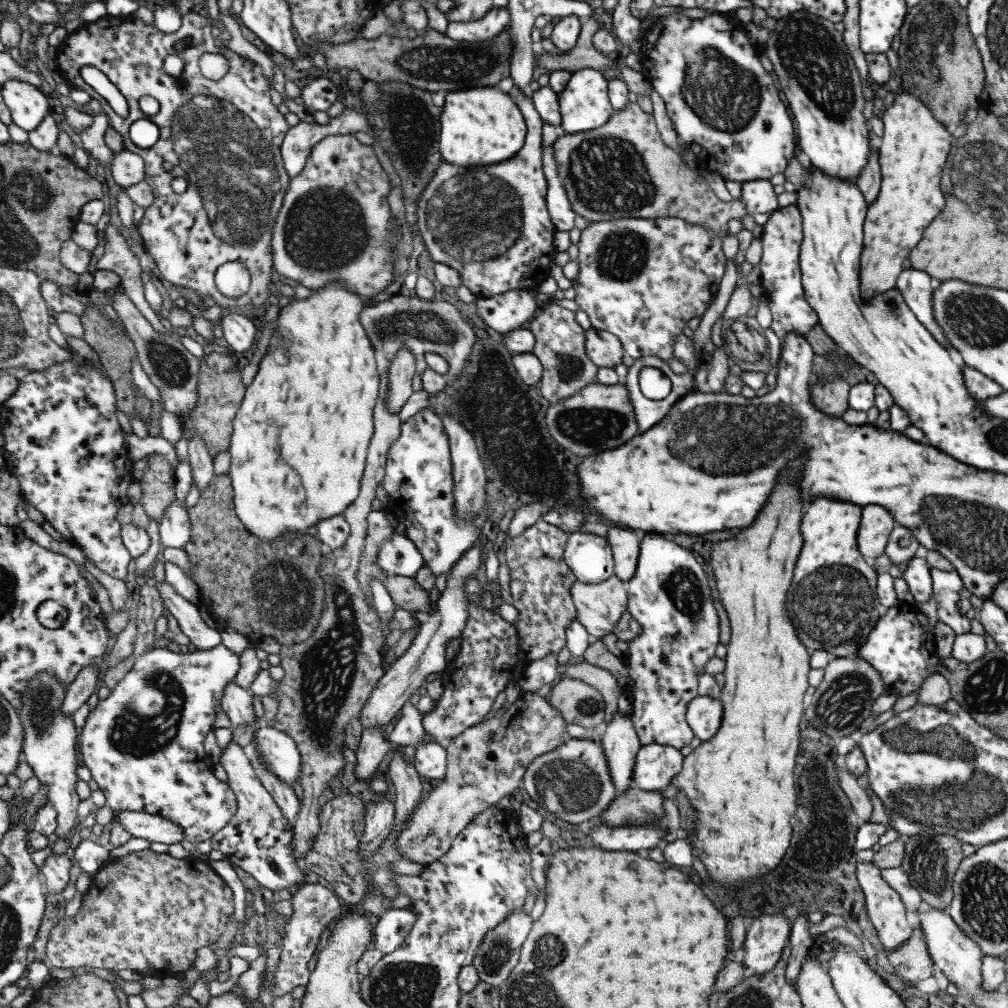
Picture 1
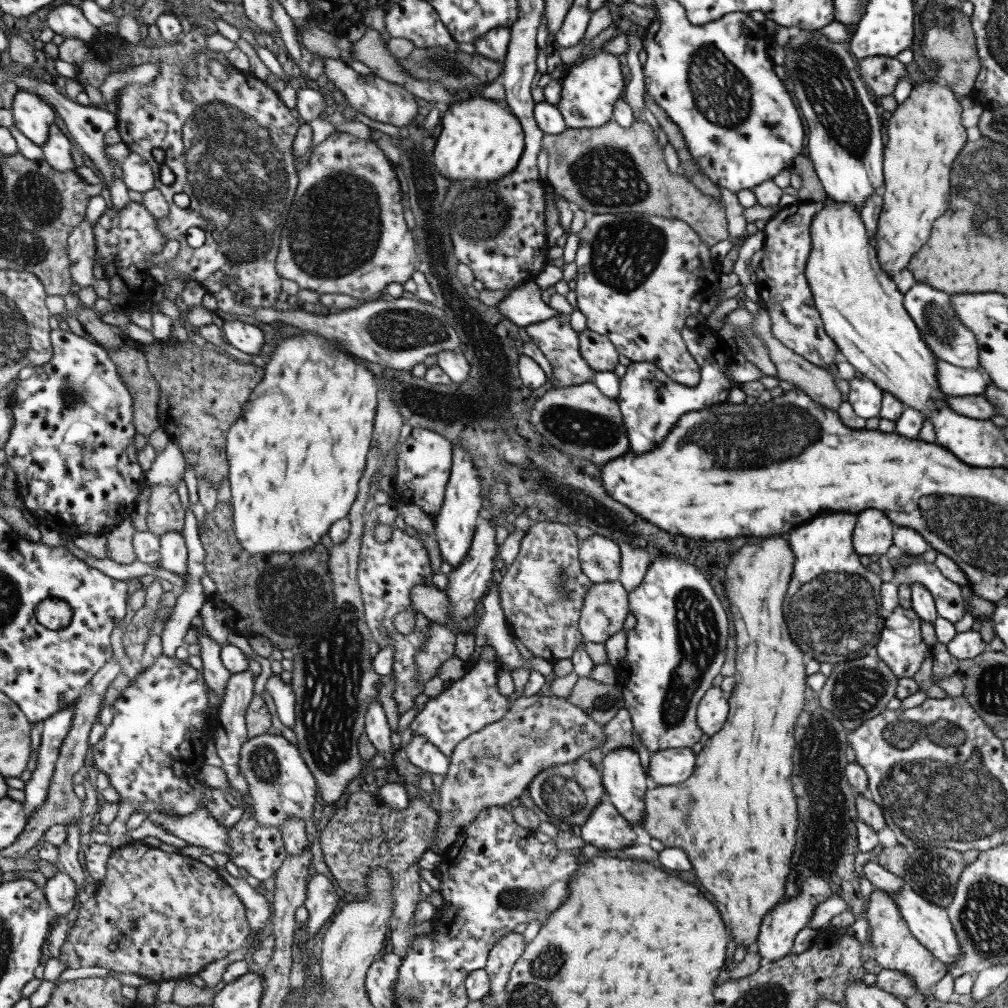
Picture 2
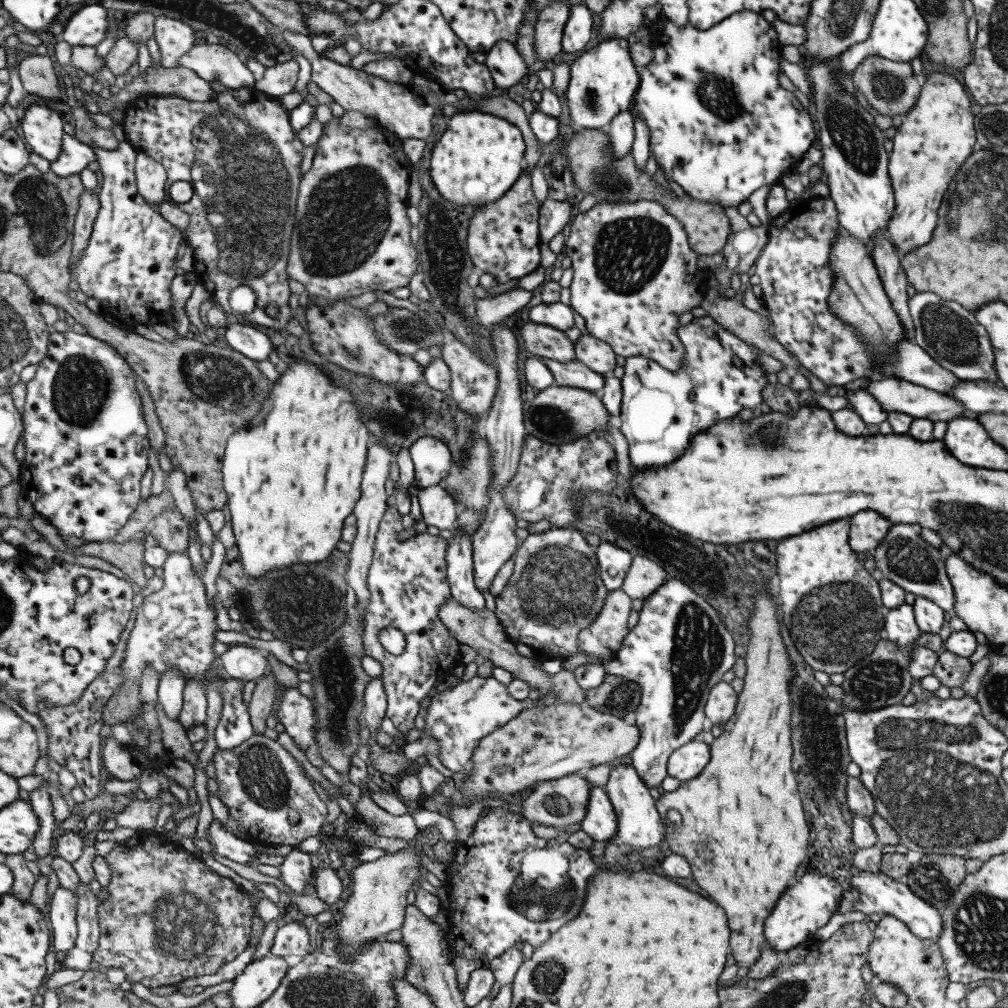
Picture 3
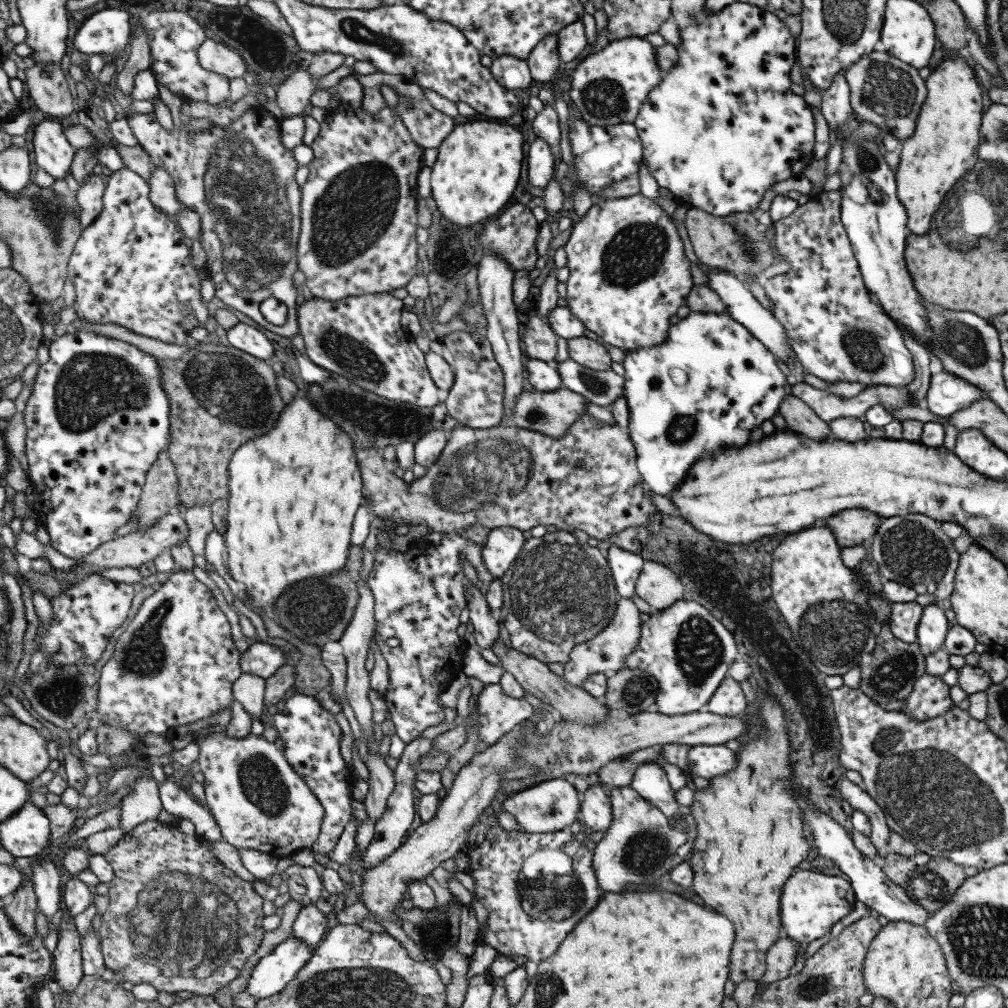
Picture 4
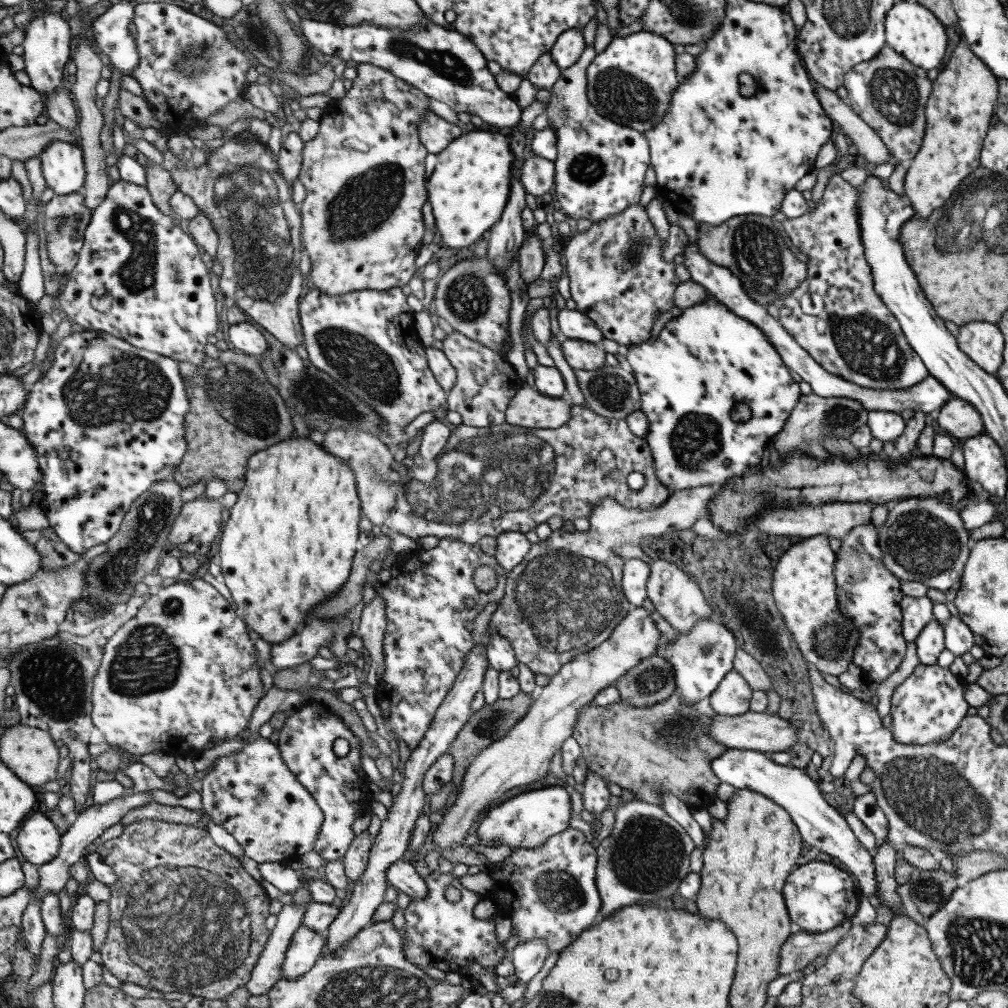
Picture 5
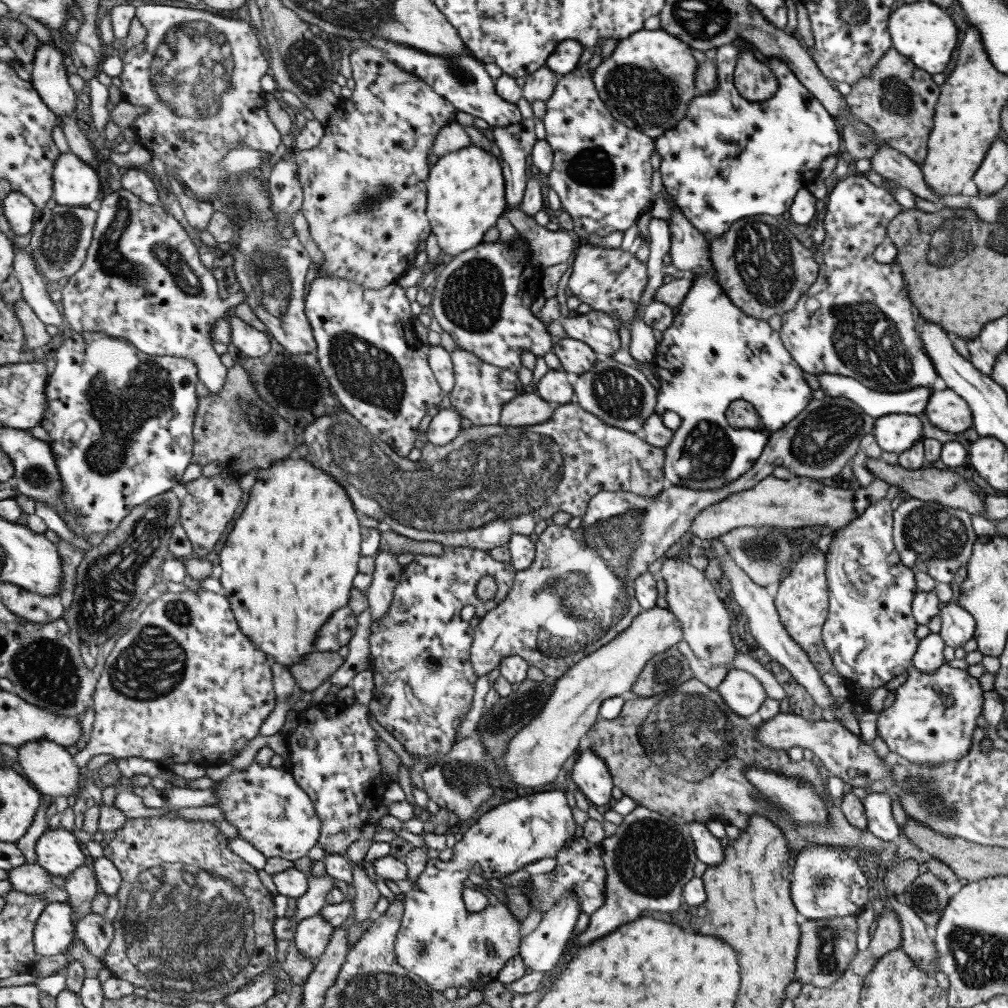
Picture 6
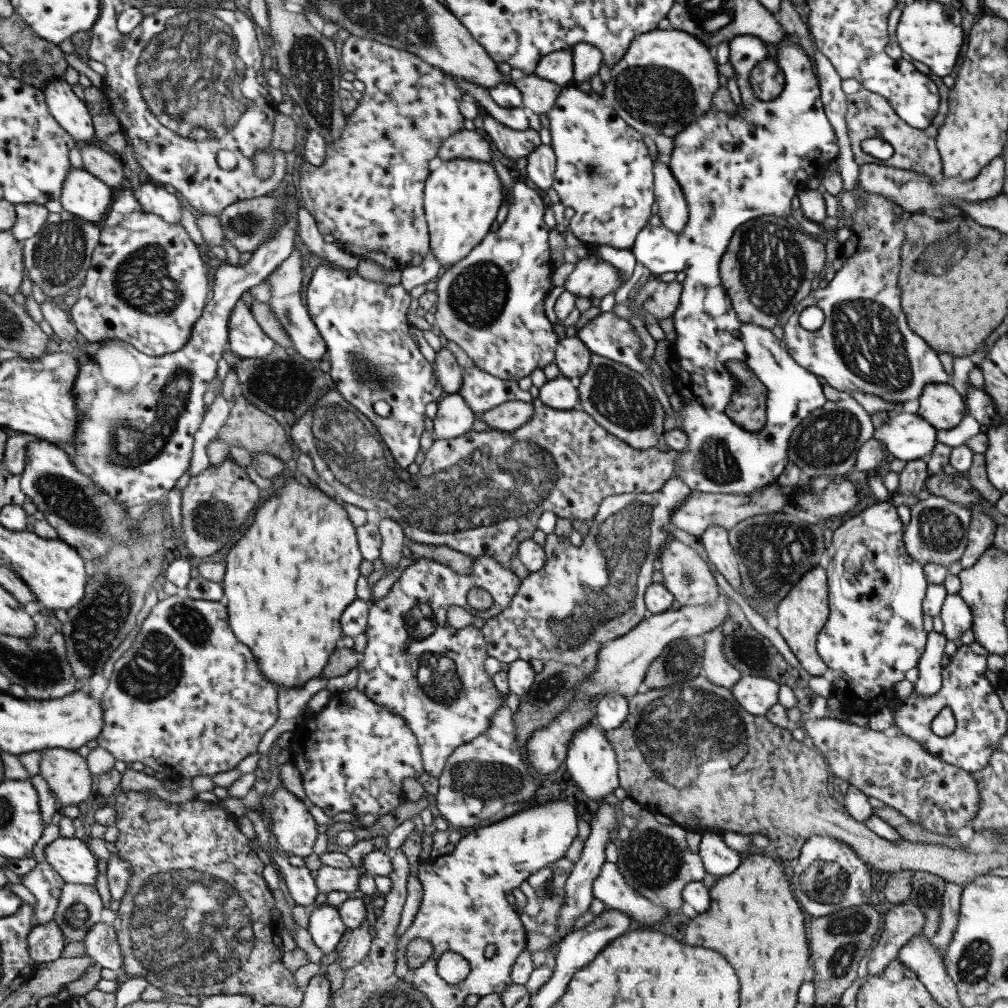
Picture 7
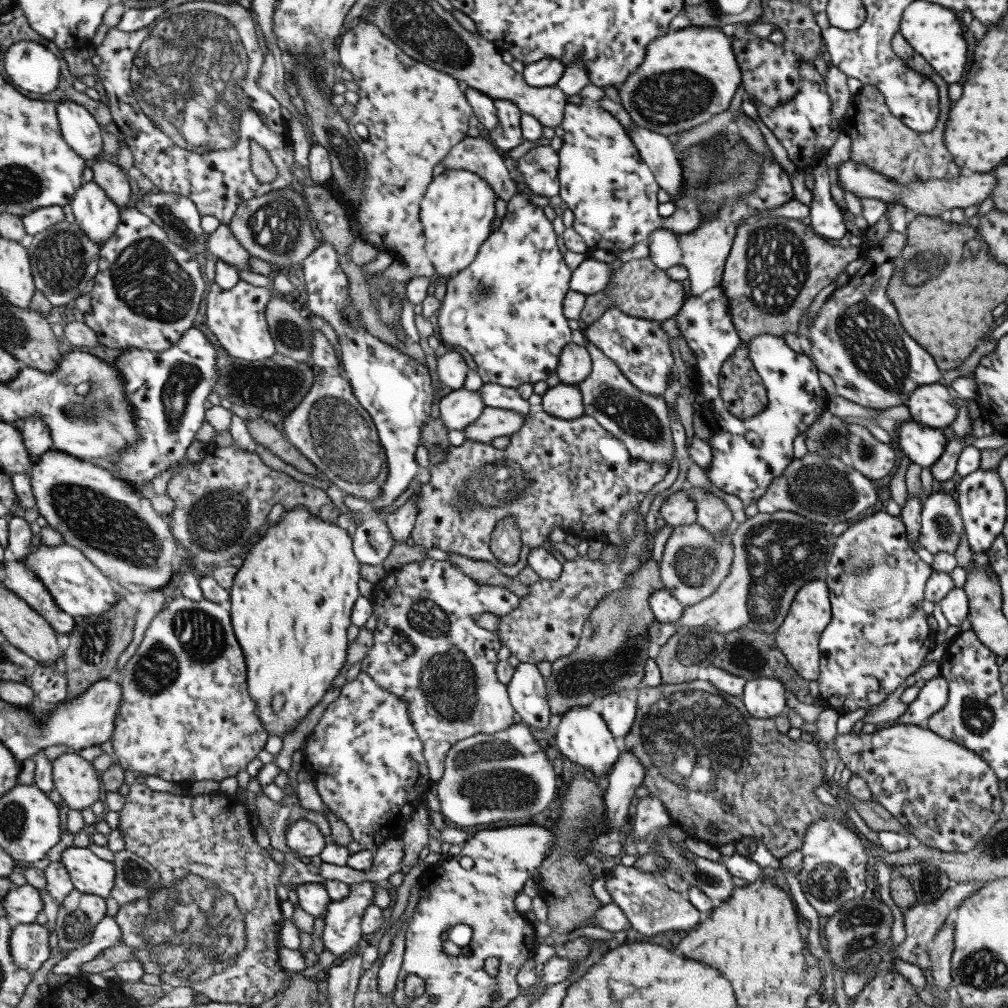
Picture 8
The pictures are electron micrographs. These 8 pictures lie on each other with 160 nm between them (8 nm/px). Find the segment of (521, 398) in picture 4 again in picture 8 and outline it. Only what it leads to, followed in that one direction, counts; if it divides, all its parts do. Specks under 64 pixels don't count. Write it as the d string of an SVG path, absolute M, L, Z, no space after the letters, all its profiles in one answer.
M485 407L479 416L464 428L464 438L487 444L497 436L516 433L523 417L517 412L504 408Z

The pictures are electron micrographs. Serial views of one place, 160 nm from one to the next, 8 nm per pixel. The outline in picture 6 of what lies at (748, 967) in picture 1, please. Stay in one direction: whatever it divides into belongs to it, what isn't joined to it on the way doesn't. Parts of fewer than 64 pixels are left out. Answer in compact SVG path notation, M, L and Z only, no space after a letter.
M824 846L797 853L790 872L790 899L800 920L819 920L857 915L867 899L867 880L855 859Z

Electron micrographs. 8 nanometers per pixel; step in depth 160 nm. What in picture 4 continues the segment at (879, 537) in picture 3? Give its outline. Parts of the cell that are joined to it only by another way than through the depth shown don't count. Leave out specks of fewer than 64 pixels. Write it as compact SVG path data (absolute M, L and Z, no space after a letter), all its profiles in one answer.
M847 509L843 510L843 512L839 514L835 514L833 518L829 518L829 520L827 520L827 524L822 525L827 526L827 528L831 530L831 534L833 534L833 538L835 538L836 543L840 548L849 548L850 546L860 545L863 540L873 537L873 535L875 535L875 531L877 531L877 527L879 527L880 522L881 518L869 510Z

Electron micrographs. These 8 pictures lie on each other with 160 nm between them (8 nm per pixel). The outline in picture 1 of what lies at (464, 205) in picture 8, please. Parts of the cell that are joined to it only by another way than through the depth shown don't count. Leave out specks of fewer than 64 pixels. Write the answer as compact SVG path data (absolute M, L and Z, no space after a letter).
M496 86L448 92L444 100L437 144L440 159L447 164L475 164L475 167L483 164L488 169L492 164L513 158L523 146L526 124L521 111L509 94L500 92Z

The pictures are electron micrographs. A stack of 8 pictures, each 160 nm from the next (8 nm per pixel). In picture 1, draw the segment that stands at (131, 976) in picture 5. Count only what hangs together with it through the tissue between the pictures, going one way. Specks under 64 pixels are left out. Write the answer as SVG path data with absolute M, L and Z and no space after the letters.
M143 849L129 853L118 859L111 859L106 867L93 876L91 885L85 892L83 905L79 912L72 917L65 917L51 931L49 942L47 943L48 963L60 969L71 968L74 971L81 970L83 967L107 969L112 972L121 970L133 970L143 973L145 976L165 980L169 977L176 977L179 972L195 968L197 951L199 948L214 946L219 936L225 934L229 916L235 912L235 902L233 902L233 890L223 882L223 878L211 868L208 861L203 861L197 857L183 857L182 859L173 858L168 853L157 853L153 850Z

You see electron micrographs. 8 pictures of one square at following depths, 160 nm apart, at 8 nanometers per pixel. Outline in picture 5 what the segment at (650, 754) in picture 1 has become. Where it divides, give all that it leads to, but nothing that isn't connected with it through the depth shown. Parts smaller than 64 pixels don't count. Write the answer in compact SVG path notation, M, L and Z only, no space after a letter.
M725 749L710 762L711 773L719 779L719 783L731 784L736 789L753 789L781 806L797 827L802 840L830 856L834 863L855 876L861 896L867 896L874 903L881 902L878 896L878 884L874 879L872 852L861 846L846 820L837 810L829 806L828 802L825 802L816 783L809 778L809 775L796 767L775 764L771 759L767 759L764 753L745 749Z

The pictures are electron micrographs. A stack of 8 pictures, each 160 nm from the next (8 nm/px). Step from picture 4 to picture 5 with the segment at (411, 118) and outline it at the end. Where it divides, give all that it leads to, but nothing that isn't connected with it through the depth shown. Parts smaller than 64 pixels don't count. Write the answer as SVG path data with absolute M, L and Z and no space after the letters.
M427 111L417 122L419 143L427 153L434 155L449 146L449 142L453 142L462 132L458 124L450 124L431 111Z

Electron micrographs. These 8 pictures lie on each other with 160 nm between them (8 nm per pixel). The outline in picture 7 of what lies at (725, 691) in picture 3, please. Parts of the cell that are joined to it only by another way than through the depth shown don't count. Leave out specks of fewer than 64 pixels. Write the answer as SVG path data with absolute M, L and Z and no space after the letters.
M741 676L730 689L733 698L746 713L764 715L773 704L778 702L779 684L760 676Z

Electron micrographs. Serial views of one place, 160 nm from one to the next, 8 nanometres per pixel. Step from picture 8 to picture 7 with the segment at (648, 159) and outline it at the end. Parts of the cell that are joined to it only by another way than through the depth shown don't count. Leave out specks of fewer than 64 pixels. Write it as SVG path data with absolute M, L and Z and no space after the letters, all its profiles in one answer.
M652 160L652 193L662 225L671 232L683 230L688 219L683 193L671 174L670 168L657 160Z

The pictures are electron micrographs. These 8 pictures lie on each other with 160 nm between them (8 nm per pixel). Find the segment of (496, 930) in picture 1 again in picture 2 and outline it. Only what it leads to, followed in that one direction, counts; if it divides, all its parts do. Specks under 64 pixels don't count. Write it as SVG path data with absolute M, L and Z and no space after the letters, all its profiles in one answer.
M512 930L501 935L501 938L493 943L482 969L487 972L490 993L504 991L513 963L524 951L525 945L523 936Z

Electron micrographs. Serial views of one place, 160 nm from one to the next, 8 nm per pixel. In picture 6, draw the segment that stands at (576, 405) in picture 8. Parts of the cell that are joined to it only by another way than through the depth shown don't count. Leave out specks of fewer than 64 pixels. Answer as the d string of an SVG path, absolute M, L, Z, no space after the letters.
M548 369L536 382L534 391L553 406L574 400L574 390L565 379L565 372L559 369Z

